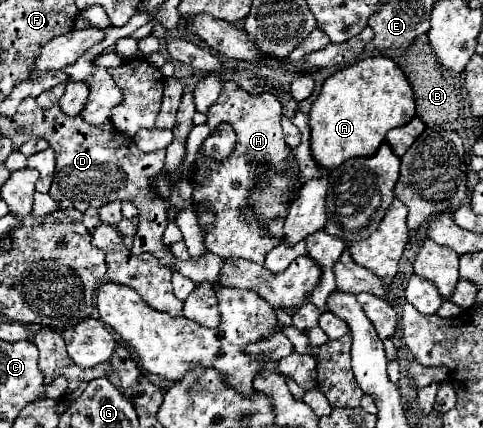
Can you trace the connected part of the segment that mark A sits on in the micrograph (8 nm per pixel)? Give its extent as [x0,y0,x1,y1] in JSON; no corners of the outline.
[310,57,414,169]

